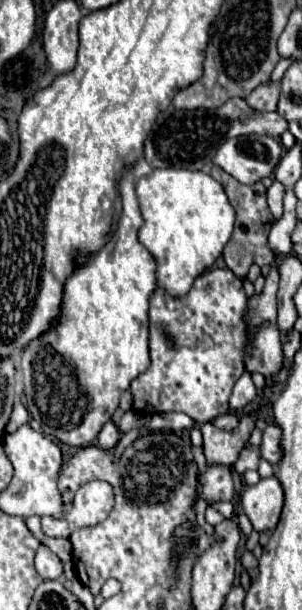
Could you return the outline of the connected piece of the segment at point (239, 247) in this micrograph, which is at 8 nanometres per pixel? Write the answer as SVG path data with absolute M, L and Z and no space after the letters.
M211 169L211 177L217 179L227 197L229 197L229 203L233 205L235 213L237 213L237 219L235 219L235 231L233 231L233 237L229 241L229 245L225 247L225 253L223 253L223 259L227 263L227 267L239 277L239 279L245 279L247 277L247 271L253 263L257 263L259 267L263 265L271 265L273 263L273 255L267 247L267 235L269 235L269 229L271 229L271 223L273 223L273 215L269 213L269 207L267 207L267 199L265 199L265 185L263 183L253 183L253 185L243 185L239 183L235 177L227 175L223 169Z

